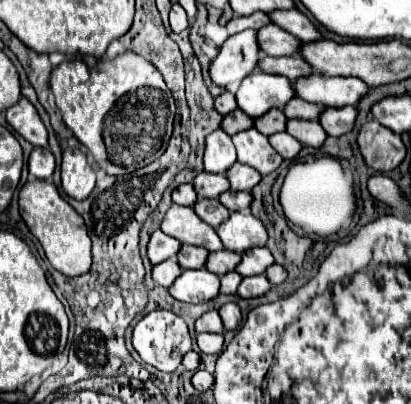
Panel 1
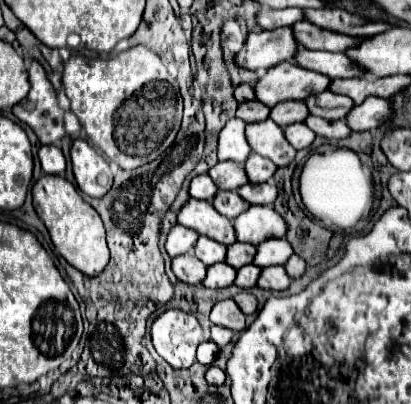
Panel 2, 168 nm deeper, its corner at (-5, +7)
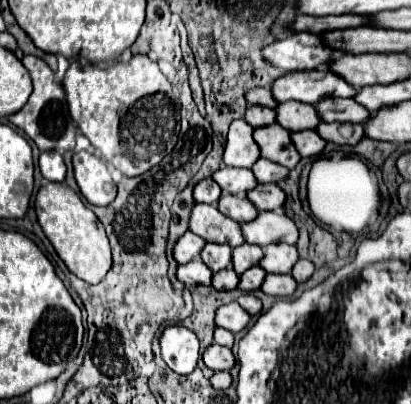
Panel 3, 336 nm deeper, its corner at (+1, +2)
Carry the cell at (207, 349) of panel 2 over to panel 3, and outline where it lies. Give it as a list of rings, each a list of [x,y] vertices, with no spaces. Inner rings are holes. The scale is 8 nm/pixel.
[[[213,343],[211,347],[205,349],[203,361],[213,371],[229,371],[235,365],[235,355],[229,347],[221,347],[221,345]]]

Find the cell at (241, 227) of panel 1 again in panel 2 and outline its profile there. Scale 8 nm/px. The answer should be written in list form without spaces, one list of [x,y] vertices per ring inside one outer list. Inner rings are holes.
[[[249,206],[247,212],[233,220],[233,228],[239,242],[261,244],[269,238],[281,238],[285,234],[285,220],[273,206]]]

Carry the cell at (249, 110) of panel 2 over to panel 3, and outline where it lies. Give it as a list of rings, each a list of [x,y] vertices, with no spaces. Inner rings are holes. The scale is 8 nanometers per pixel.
[[[253,105],[245,113],[245,121],[249,121],[249,125],[253,125],[253,127],[265,127],[265,125],[271,125],[277,121],[277,113],[275,113],[275,109]]]

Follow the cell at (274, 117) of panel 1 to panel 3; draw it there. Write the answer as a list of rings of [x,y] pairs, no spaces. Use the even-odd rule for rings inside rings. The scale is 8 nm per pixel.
[[[285,101],[277,107],[277,123],[289,131],[303,131],[303,129],[315,129],[321,123],[321,117],[313,105],[305,105],[299,101]]]

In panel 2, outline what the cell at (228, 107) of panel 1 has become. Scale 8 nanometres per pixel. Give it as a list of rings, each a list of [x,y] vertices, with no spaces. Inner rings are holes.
[[[239,84],[239,86],[235,88],[235,100],[237,100],[237,102],[255,100],[255,92],[253,92],[253,86],[249,86],[249,84]]]

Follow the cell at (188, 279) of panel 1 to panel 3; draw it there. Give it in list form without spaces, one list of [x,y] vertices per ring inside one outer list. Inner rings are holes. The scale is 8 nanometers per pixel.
[[[227,267],[213,275],[213,287],[215,289],[235,289],[239,283],[239,275],[233,271],[233,267]]]

